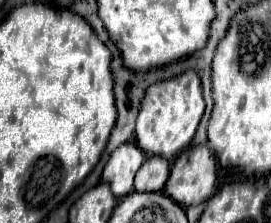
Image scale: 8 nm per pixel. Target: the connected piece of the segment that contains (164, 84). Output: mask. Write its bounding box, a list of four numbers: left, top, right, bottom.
[135,71,203,159]

